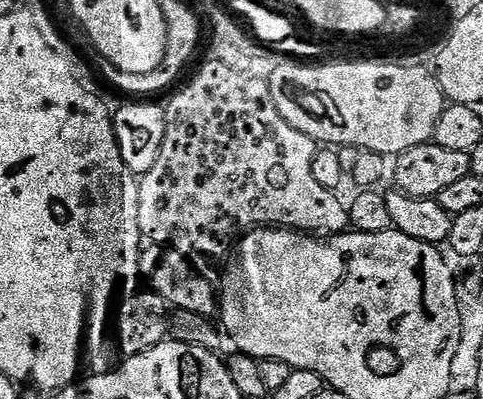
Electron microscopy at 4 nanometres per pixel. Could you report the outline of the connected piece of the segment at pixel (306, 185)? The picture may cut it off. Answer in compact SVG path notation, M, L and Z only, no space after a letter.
M215 58L209 60L209 64L202 65L200 73L181 92L173 91L171 93L171 95L173 94L172 101L164 108L166 138L162 138L162 151L159 152L158 159L154 161L154 167L146 170L146 174L139 177L138 226L140 235L145 241L156 246L167 246L173 252L180 252L204 277L215 281L221 275L226 257L233 251L234 245L241 239L242 234L257 226L275 226L326 237L345 231L349 227L349 222L345 201L340 201L333 189L321 186L314 178L312 167L318 151L316 141L310 139L306 134L302 134L302 130L294 130L294 126L290 126L290 122L286 122L286 118L282 118L282 113L278 110L277 103L274 102L274 94L270 90L267 79L263 75L260 77L259 74L234 70L233 67L223 65Z

